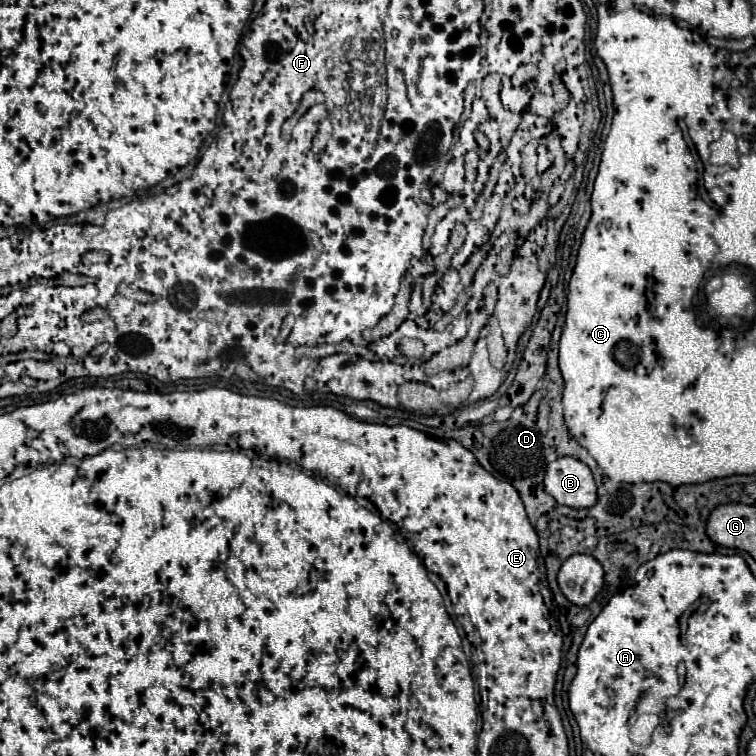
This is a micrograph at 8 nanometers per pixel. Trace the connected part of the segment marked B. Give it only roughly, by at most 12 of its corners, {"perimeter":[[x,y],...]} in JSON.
{"perimeter":[[563,456],[547,466],[545,492],[561,506],[591,508],[591,470]]}

